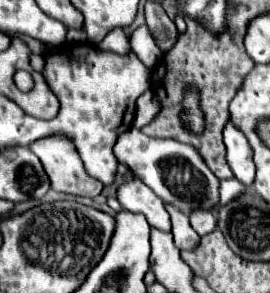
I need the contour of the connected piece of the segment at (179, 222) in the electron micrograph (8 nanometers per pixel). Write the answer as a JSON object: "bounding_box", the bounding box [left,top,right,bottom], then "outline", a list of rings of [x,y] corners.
{"bounding_box":[165,203,201,251],"outline":[[[165,203],[165,209],[171,217],[171,233],[175,237],[177,249],[185,249],[185,251],[195,249],[199,245],[201,237],[189,225],[189,217],[185,213],[179,213],[179,209],[171,209],[171,205],[167,205],[167,203]]]}

